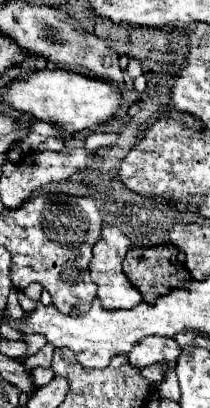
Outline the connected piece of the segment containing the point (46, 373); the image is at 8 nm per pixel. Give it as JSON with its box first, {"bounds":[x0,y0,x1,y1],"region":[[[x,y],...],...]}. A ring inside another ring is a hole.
{"bounds":[32,366,54,388],"region":[[[38,366],[32,370],[32,376],[34,376],[34,382],[36,382],[36,388],[48,384],[52,378],[54,378],[54,372],[52,368],[44,368],[44,366]]]}

